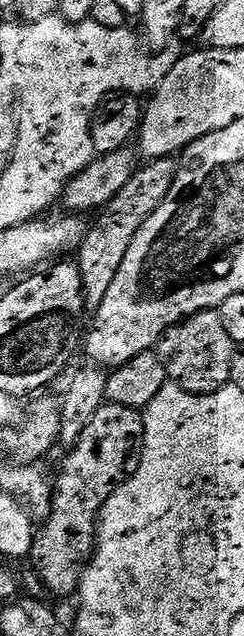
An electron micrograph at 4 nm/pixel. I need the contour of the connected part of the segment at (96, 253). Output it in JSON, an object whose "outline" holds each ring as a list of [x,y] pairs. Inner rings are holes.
{"outline":[[[171,157],[157,158],[144,165],[148,166],[142,167],[141,170],[139,167],[133,173],[126,188],[103,207],[99,215],[101,218],[93,226],[91,223],[90,229],[84,235],[84,243],[78,251],[78,265],[85,306],[90,302],[98,302],[101,305],[102,300],[106,300],[106,292],[112,290],[114,276],[118,276],[118,268],[122,268],[122,260],[126,260],[126,252],[130,252],[134,236],[144,229],[149,219],[159,211],[162,200],[166,200],[174,184],[178,166]]]}

